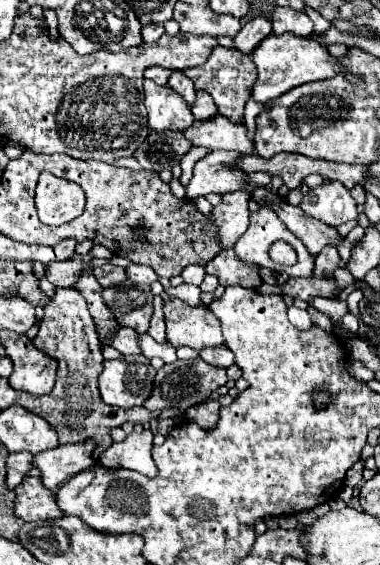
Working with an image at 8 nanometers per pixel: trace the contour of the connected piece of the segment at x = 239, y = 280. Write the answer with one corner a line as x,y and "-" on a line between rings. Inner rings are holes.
234,249
220,251
208,265
206,273
216,275
220,279
222,287
240,285
240,287
260,287
262,279
258,273
258,265
248,265
240,261
234,253

